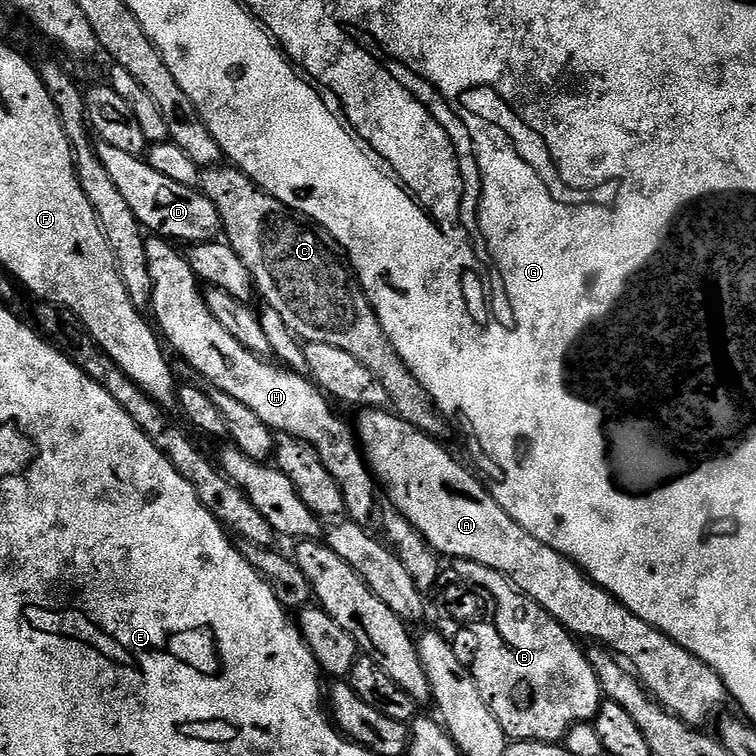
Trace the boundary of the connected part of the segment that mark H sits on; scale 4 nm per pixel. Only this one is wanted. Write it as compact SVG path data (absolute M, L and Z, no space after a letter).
M148 238L145 239L144 245L150 266L150 278L152 279L150 312L156 315L155 327L162 333L163 339L167 341L170 348L170 343L172 343L173 350L181 352L188 359L189 366L194 371L201 372L213 384L211 387L215 391L230 394L230 398L238 398L238 402L250 406L250 410L254 410L254 414L258 414L258 418L262 418L262 422L267 428L271 428L273 433L285 432L294 438L306 441L318 454L318 458L322 458L326 470L330 470L330 474L334 474L334 478L342 490L347 519L360 524L363 528L371 529L372 523L375 520L377 523L378 520L378 512L376 516L376 488L378 489L378 484L360 451L353 429L349 425L347 428L336 417L335 410L331 408L333 405L330 403L329 397L321 392L307 375L294 372L279 363L269 362L265 357L256 356L250 350L246 350L246 346L242 346L242 342L238 342L238 338L234 338L234 334L230 334L230 330L226 330L226 326L222 326L222 322L218 322L218 318L214 318L214 314L210 314L204 301L201 281L197 280L195 274L192 273L192 267L188 265L187 259L181 253L179 256L172 249L175 247L169 241L163 238Z

